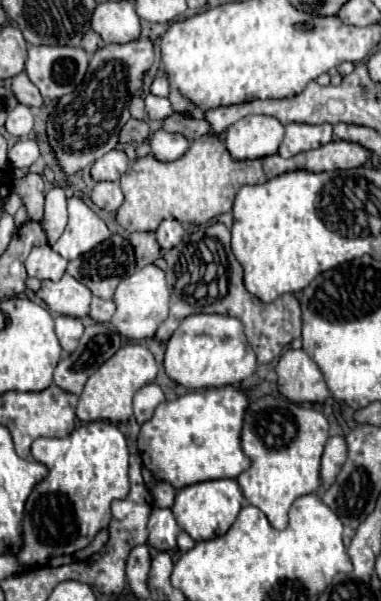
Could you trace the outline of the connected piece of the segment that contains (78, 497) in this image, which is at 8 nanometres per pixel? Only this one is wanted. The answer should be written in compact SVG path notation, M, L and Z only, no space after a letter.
M85 423L63 439L39 437L31 445L31 455L49 469L49 475L35 485L25 503L23 547L17 553L23 569L41 567L53 557L85 549L109 525L111 501L129 495L129 449L125 435L111 423Z

